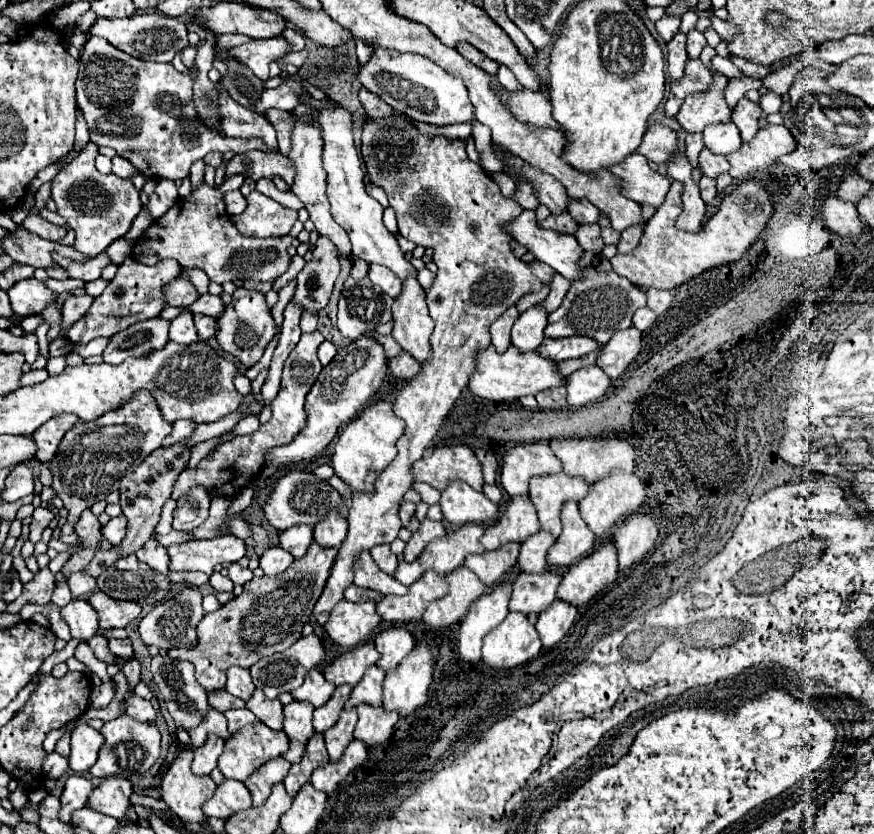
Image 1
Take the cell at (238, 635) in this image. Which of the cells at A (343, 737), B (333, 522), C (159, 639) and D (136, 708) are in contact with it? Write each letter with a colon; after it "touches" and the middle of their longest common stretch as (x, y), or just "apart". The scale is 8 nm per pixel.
A: apart
B: touches (325, 546)
C: touches (196, 626)
D: apart

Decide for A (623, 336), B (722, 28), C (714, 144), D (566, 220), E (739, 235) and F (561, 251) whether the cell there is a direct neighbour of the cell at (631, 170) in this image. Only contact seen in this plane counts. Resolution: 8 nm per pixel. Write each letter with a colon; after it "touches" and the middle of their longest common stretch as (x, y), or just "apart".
A: apart
B: apart
C: apart
D: apart
E: touches (665, 195)
F: apart

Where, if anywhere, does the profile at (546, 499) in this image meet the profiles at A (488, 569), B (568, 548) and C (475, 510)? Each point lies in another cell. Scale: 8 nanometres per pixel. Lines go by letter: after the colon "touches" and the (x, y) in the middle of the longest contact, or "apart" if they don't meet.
A: apart
B: touches (559, 514)
C: apart

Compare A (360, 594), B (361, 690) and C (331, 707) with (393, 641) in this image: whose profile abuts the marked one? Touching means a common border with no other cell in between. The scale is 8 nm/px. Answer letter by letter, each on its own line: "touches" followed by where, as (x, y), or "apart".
A: apart
B: touches (381, 668)
C: apart

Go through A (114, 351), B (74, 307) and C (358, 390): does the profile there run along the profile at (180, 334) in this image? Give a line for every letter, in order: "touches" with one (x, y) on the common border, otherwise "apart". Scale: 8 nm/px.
A: touches (168, 330)
B: apart
C: apart

